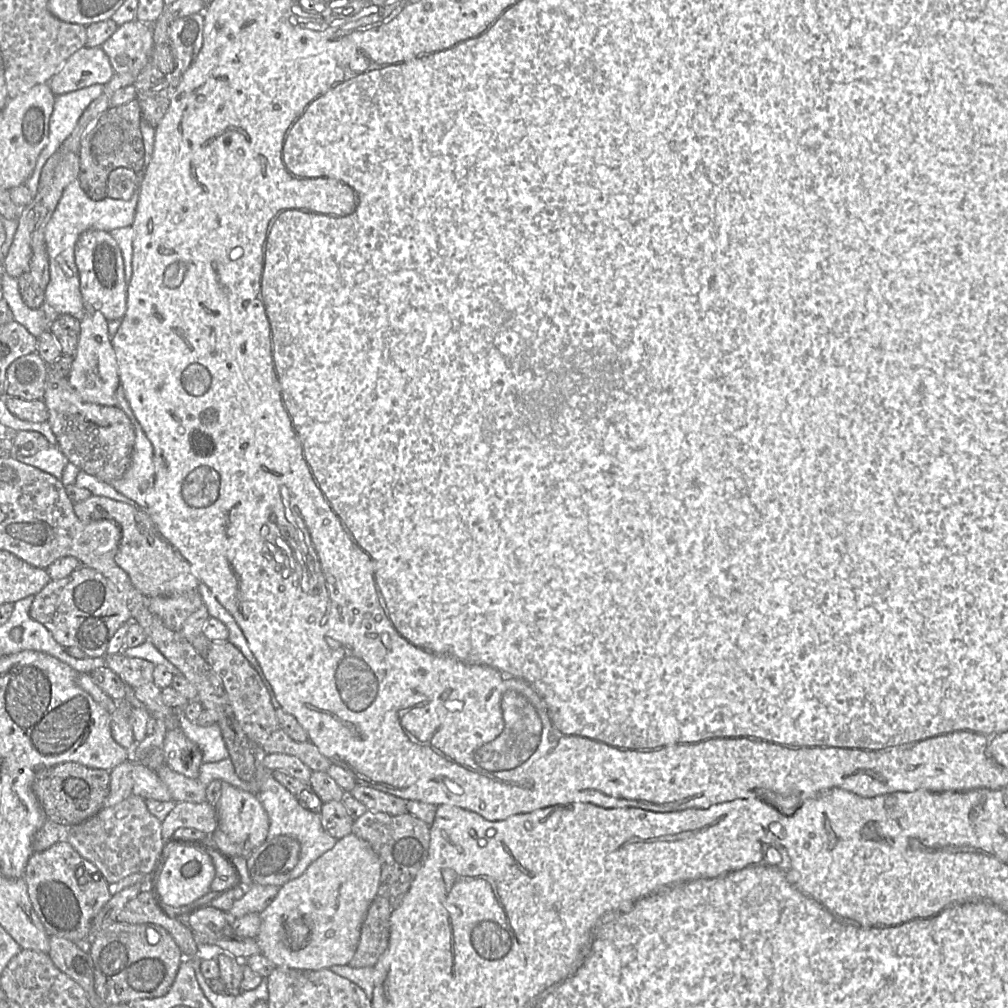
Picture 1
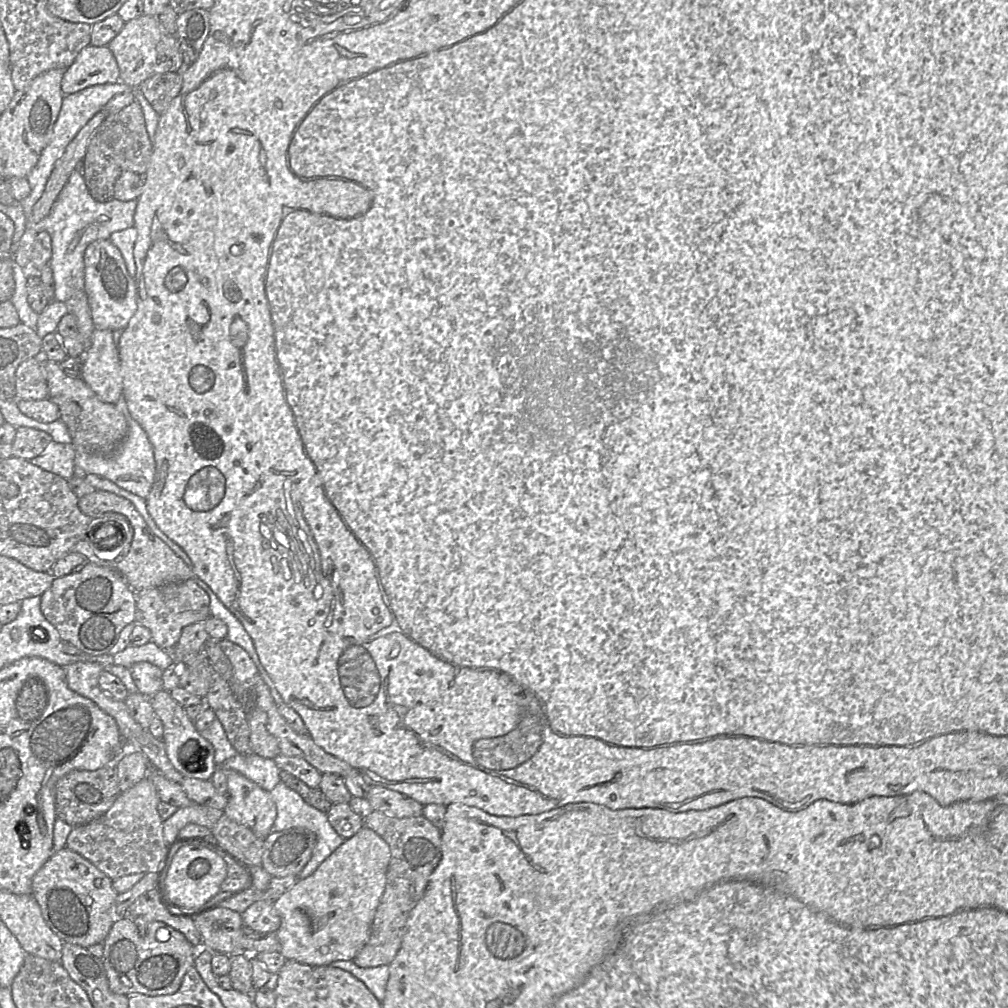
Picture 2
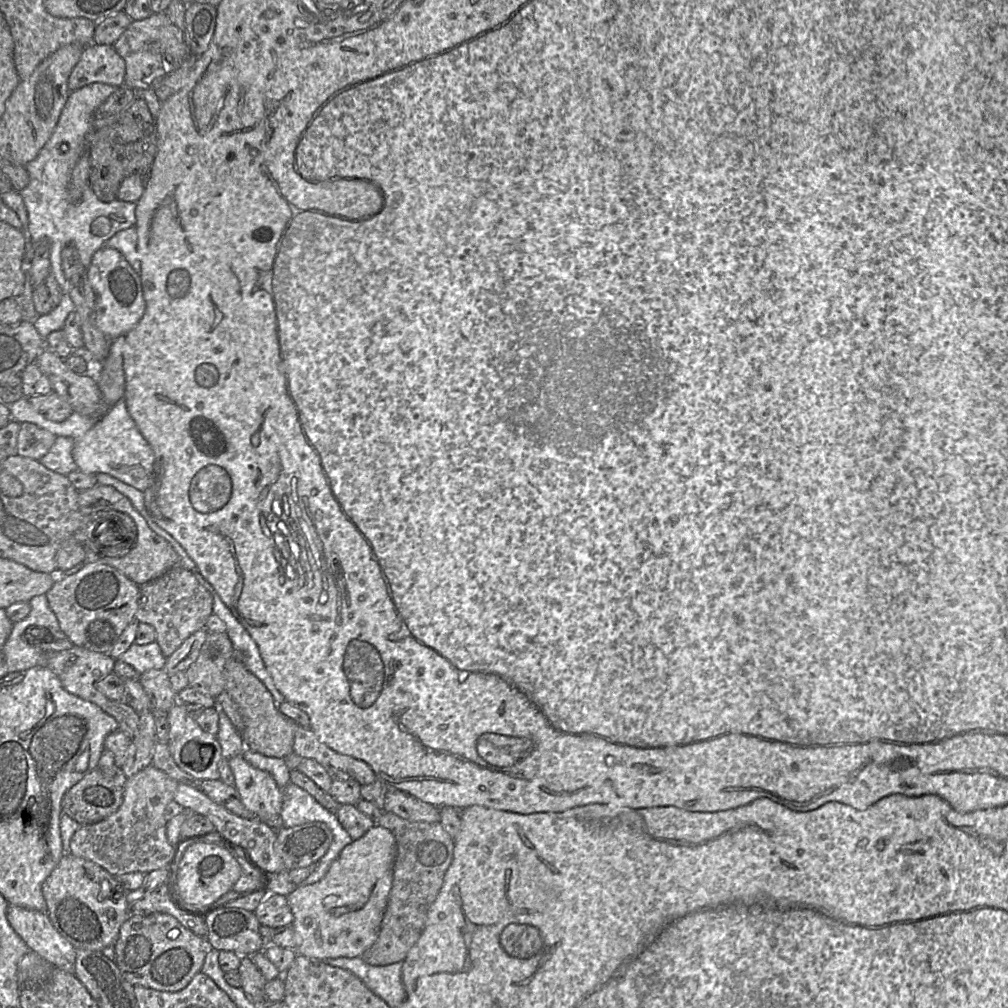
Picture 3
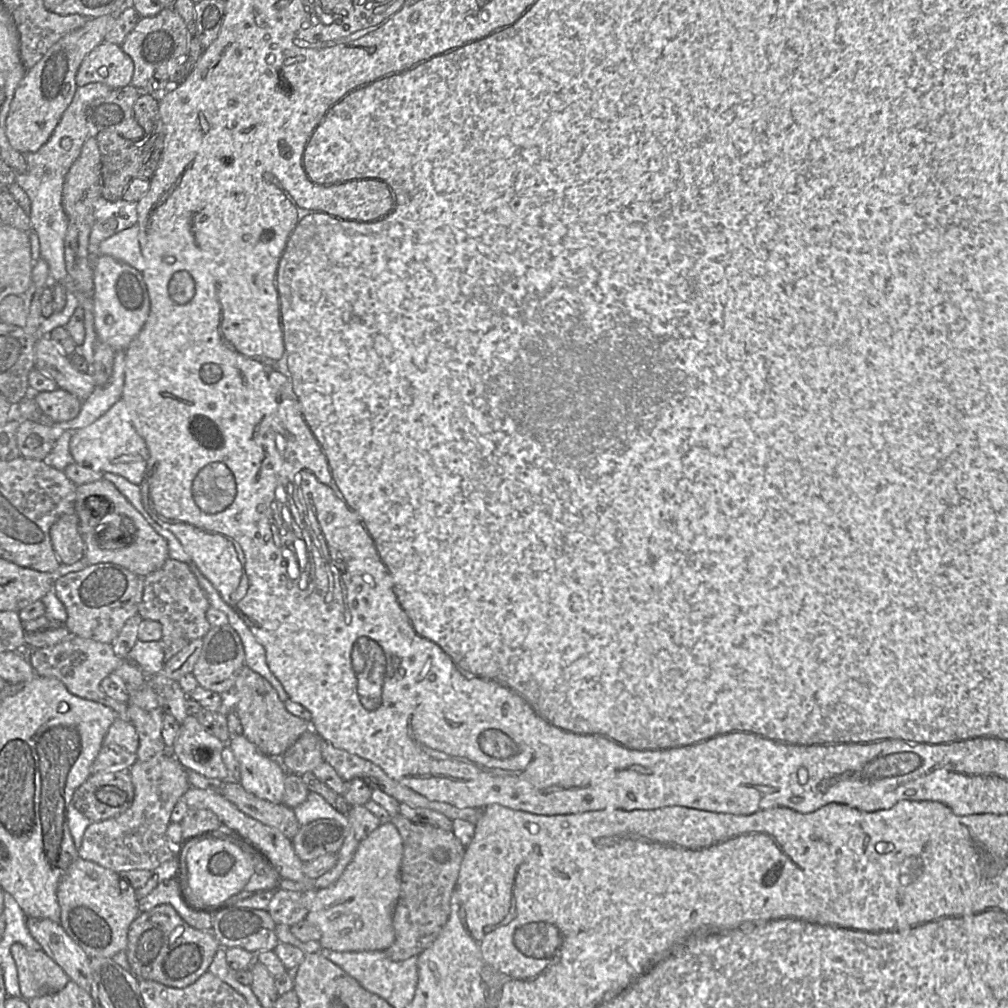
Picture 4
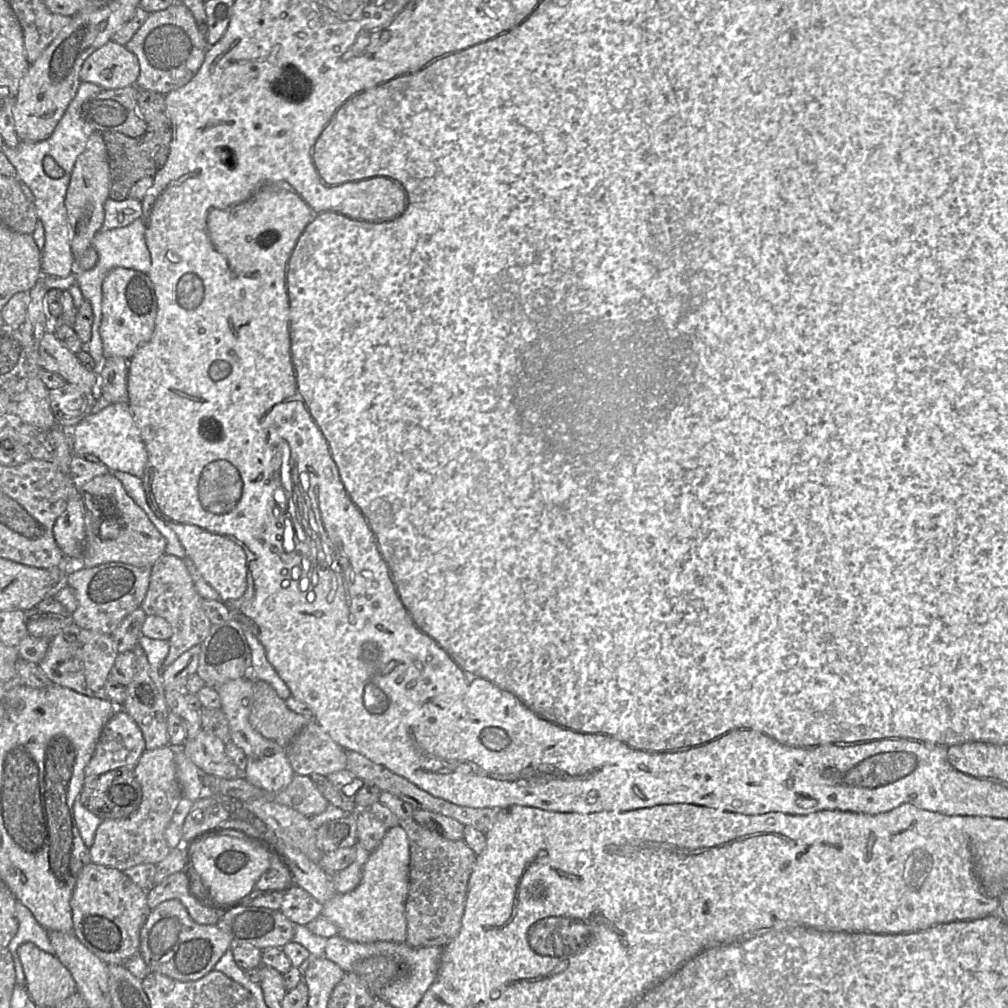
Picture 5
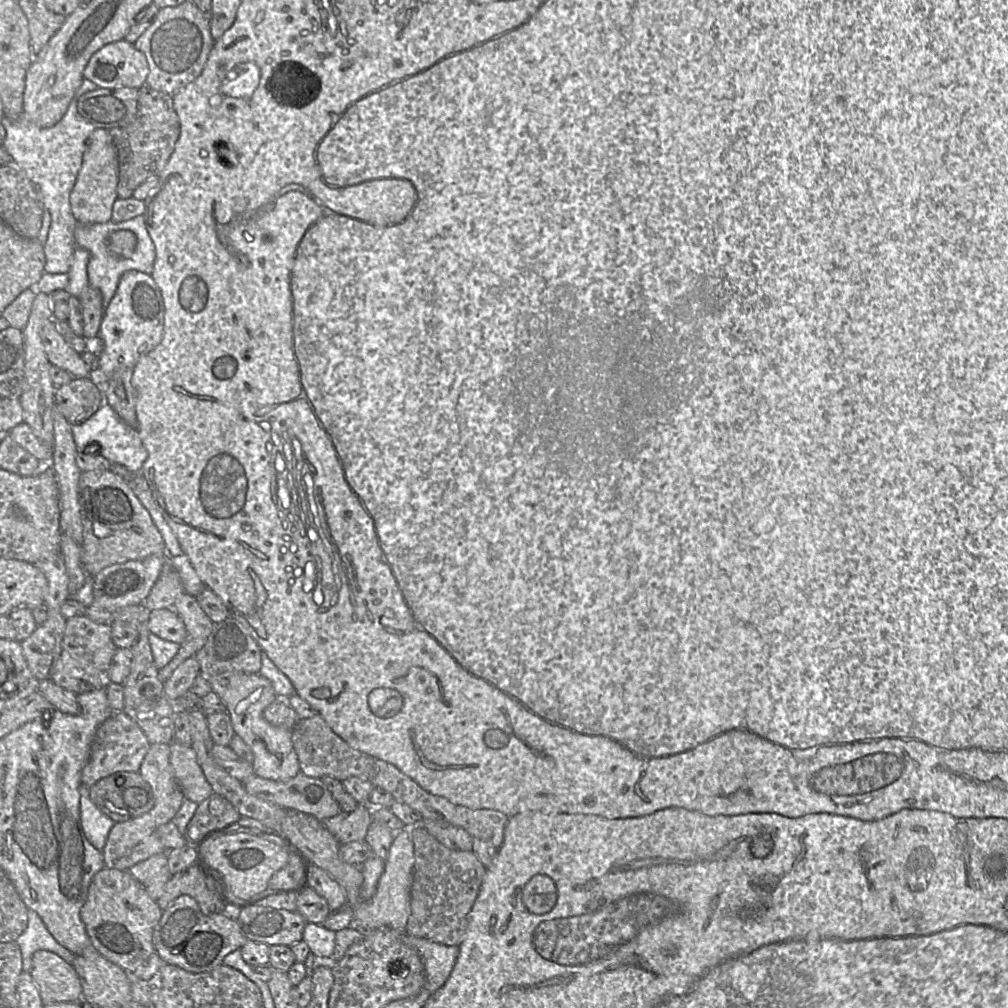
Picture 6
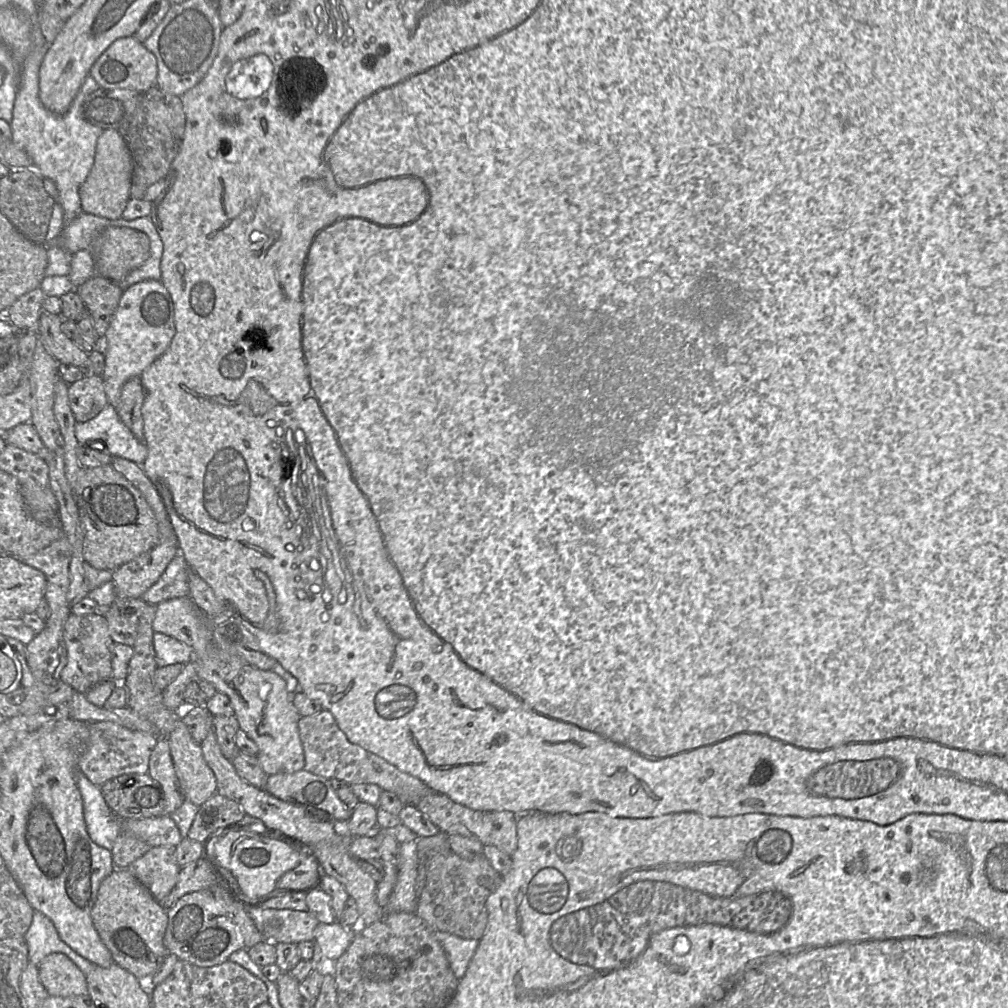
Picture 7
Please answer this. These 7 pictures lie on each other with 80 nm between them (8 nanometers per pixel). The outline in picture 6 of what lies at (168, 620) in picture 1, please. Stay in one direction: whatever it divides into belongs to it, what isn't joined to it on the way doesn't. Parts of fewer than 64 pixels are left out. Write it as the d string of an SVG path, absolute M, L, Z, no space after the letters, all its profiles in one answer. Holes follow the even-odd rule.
M166 562L163 566L159 577L152 586L146 599L143 601L143 604L149 611L168 609L176 613L183 621L186 628L186 638L184 642L180 644L177 654L166 666L158 670L158 678L164 683L181 663L187 658L194 656L203 647L211 633L213 622L202 610L196 597L191 596L185 591L178 572L169 565L169 562Z

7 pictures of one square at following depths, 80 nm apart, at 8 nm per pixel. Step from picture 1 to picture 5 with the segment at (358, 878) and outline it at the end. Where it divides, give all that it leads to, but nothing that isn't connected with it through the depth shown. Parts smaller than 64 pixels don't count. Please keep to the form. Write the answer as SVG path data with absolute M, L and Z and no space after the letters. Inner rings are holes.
M400 826L388 828L380 845L369 854L356 889L346 894L337 893L323 904L320 915L337 927L337 935L351 942L405 942L409 863L410 851L406 832Z

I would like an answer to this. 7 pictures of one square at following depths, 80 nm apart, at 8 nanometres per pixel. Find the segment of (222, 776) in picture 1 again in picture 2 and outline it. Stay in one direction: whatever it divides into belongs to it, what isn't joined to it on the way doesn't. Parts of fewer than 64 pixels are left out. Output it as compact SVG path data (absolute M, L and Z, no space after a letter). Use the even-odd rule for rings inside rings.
M255 753L237 754L217 766L224 771L234 770L264 790L270 792L280 781L280 770L275 761L270 758L262 758Z

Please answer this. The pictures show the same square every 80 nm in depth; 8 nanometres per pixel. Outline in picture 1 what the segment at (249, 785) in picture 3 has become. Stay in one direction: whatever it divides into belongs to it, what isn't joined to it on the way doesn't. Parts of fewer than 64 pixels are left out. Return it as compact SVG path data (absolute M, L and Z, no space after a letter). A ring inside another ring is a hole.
M222 782L221 795L215 805L215 809L217 812L218 828L222 830L232 842L239 845L246 854L250 854L265 842L269 829L269 817L257 794Z

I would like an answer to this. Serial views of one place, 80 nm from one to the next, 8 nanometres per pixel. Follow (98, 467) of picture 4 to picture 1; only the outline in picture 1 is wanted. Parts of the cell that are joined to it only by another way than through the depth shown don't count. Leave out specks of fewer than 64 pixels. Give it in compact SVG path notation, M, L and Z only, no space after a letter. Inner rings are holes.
M122 385L116 390L116 400L116 406L126 414L134 428L135 443L129 467L120 478L110 484L138 507L145 509L147 495L155 481L153 446L135 418Z

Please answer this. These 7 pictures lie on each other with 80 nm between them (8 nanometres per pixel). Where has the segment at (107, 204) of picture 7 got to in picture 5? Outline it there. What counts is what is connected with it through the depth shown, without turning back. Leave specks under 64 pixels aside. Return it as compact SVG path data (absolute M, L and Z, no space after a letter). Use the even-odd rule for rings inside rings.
M91 132L84 151L75 162L65 196L65 207L70 225L71 250L75 264L91 245L95 234L102 228L105 216L104 204L109 198L110 167L102 133L104 132Z

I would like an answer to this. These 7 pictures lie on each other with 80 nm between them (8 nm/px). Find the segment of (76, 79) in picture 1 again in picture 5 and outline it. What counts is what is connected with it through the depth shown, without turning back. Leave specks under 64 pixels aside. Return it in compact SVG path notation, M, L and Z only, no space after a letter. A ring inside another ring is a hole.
M110 41L93 52L83 63L81 82L91 82L104 90L136 85L140 65L125 46Z

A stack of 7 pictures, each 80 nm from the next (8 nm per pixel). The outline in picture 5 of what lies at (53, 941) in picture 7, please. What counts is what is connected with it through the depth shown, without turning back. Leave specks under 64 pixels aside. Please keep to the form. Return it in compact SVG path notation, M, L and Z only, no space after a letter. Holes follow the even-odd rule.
M18 900L15 905L15 914L19 927L7 948L11 952L14 960L16 984L24 985L25 973L17 954L19 946L23 943L30 942L49 954L55 955L55 951L49 940L48 931L36 921L32 912Z

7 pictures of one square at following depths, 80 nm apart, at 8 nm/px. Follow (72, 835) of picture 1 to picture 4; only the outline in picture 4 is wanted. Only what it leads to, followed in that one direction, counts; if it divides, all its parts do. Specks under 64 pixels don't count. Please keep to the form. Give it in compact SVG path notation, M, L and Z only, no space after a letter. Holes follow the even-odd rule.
M163 752L147 761L136 761L130 772L135 793L131 807L116 817L91 823L83 834L78 855L114 872L152 871L174 857L174 845L169 843L166 831L175 805L190 785L177 758Z

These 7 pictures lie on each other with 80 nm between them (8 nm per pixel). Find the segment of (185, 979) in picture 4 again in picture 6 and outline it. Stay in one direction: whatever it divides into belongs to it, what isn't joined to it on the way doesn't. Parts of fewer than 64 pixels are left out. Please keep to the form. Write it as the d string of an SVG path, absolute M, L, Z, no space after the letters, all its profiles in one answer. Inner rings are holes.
M188 895L176 898L165 910L153 931L153 945L166 964L191 973L208 972L223 963L229 953L248 942L237 920L223 913L204 914L197 901Z

